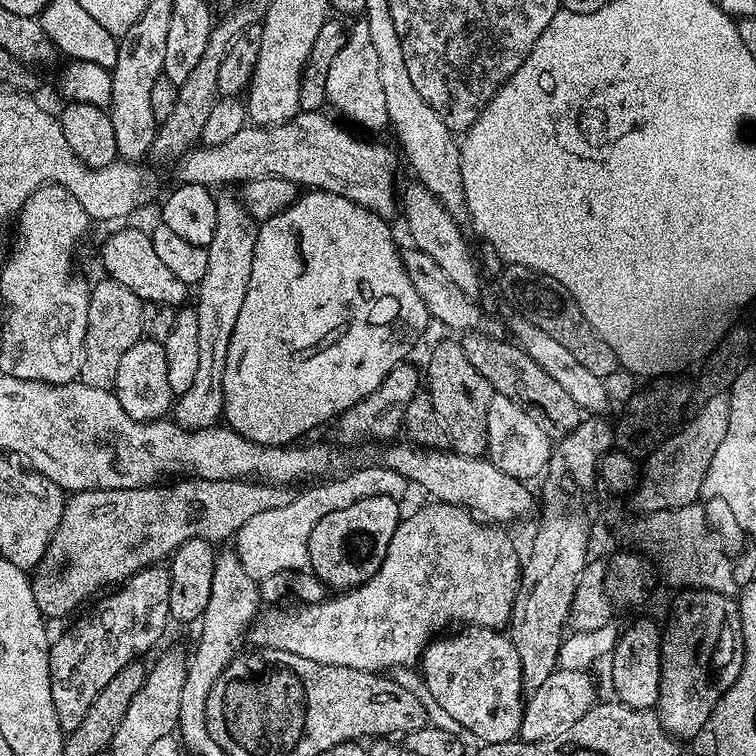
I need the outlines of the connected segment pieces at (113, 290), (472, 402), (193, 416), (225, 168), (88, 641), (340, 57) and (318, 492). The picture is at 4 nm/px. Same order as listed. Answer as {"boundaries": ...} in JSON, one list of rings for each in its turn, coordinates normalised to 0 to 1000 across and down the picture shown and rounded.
{"boundaries":[[[[134,368],[128,376],[123,374],[119,381],[116,394],[116,430],[114,431],[114,447],[111,448],[111,483],[106,491],[104,501],[110,507],[126,513],[147,515],[153,505],[156,495],[156,479],[161,475],[161,468],[177,458],[180,450],[190,444],[188,437],[188,405],[190,398],[177,389],[177,384],[167,384],[161,373]]],[[[607,448],[587,450],[573,458],[566,471],[566,492],[563,487],[563,522],[571,529],[574,544],[589,565],[597,597],[612,603],[639,604],[646,591],[643,542],[653,520],[648,505],[643,505],[643,500],[627,489],[622,474],[616,474],[616,463]]],[[[302,251],[292,254],[296,255],[290,255],[286,259],[288,294],[283,299],[283,315],[278,315],[274,325],[272,362],[267,362],[262,377],[265,393],[257,398],[257,406],[262,415],[262,485],[257,495],[257,505],[251,505],[251,516],[237,520],[230,529],[230,554],[243,566],[284,566],[292,560],[296,548],[294,500],[299,495],[299,468],[304,468],[304,447],[310,442],[310,431],[315,426],[315,414],[320,410],[320,399],[325,399],[325,384],[331,378],[331,352],[336,347],[340,298],[323,276],[316,258],[306,259]]],[[[427,147],[392,149],[388,159],[376,164],[325,167],[288,193],[261,193],[249,197],[231,213],[233,238],[241,243],[267,243],[271,246],[304,246],[310,238],[327,241],[348,233],[378,235],[407,251],[440,254],[452,262],[463,262],[480,275],[488,275],[501,286],[519,288],[526,280],[526,249],[524,254],[524,206],[508,190],[485,190],[471,180],[464,180],[455,169],[448,169]]],[[[217,749],[189,751],[163,769],[112,820],[106,820],[91,836],[67,848],[63,864],[66,865],[66,892],[69,893],[69,927],[71,939],[77,944],[79,964],[86,971],[101,968],[108,950],[114,950],[114,939],[119,939],[119,929],[130,923],[135,907],[161,886],[161,881],[187,872],[189,862],[196,862],[206,852],[206,845],[217,836],[217,829],[225,825],[222,808],[225,807],[225,765],[222,753]]],[[[481,24],[472,25],[471,33],[460,37],[460,54],[447,71],[442,71],[442,82],[437,82],[437,93],[431,98],[429,126],[435,139],[440,138],[452,152],[481,169],[515,168],[511,146],[511,124],[505,120],[505,97],[500,85],[500,66],[489,50],[489,34]]],[[[507,616],[496,618],[476,619],[472,624],[463,626],[462,630],[446,628],[443,632],[430,634],[427,638],[414,639],[407,643],[414,643],[414,646],[407,646],[403,651],[393,649],[386,661],[378,664],[378,669],[368,669],[362,675],[347,675],[347,680],[336,680],[336,685],[331,685],[331,690],[325,690],[325,696],[316,698],[310,710],[310,718],[312,718],[310,720],[310,728],[320,743],[320,750],[325,753],[325,759],[331,759],[331,765],[343,769],[347,765],[357,765],[357,759],[368,759],[373,754],[394,757],[406,753],[410,706],[415,701],[418,692],[431,680],[437,680],[442,675],[454,675],[458,669],[468,669],[468,664],[474,664],[479,659],[489,659],[491,656],[521,656],[529,659],[533,657],[534,649],[541,649],[542,642],[532,627]]]]}

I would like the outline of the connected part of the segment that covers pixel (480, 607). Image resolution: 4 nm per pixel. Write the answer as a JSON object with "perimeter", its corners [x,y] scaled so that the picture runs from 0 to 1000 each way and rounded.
{"perimeter":[[[583,664],[566,665],[571,667],[563,668],[562,672],[553,673],[552,677],[542,679],[541,683],[538,679],[538,681],[530,687],[529,694],[521,701],[521,712],[516,712],[516,722],[511,728],[511,738],[505,743],[505,749],[483,772],[476,772],[472,778],[462,778],[451,782],[448,786],[440,787],[444,788],[440,794],[429,794],[425,799],[397,796],[386,802],[392,804],[360,802],[353,807],[345,808],[331,832],[331,847],[333,841],[335,853],[345,857],[384,860],[384,865],[399,865],[399,870],[410,870],[410,876],[458,881],[468,886],[479,886],[480,889],[507,890],[509,886],[520,886],[530,880],[549,880],[556,869],[560,868],[561,858],[571,851],[574,843],[591,832],[587,831],[591,825],[603,825],[598,828],[665,832],[668,827],[673,824],[677,815],[677,804],[681,800],[685,784],[689,782],[688,762],[690,763],[690,753],[684,721],[677,721],[676,712],[661,700],[665,697],[657,696],[651,690],[636,690],[618,672],[608,672],[604,667],[589,667]]]}

